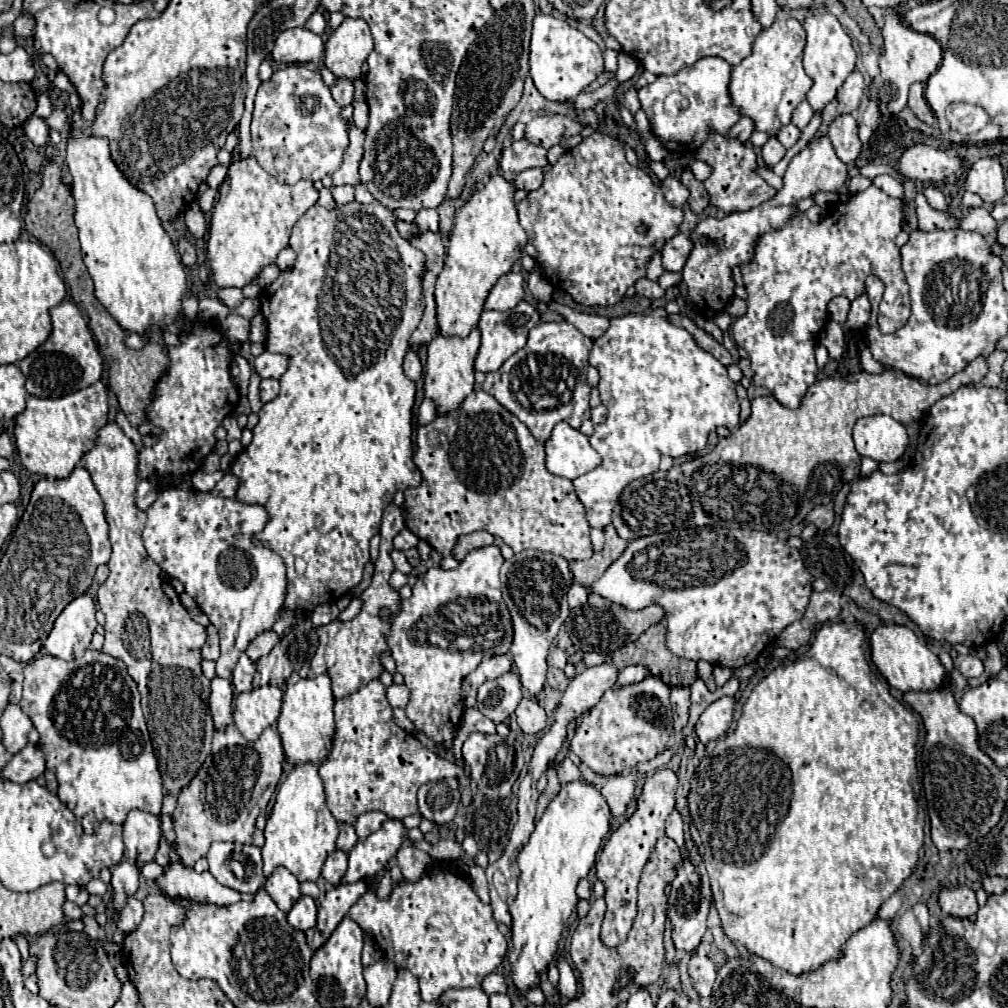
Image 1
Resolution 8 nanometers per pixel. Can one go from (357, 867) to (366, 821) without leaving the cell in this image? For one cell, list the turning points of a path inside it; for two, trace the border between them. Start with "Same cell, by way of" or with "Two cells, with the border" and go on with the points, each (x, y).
Two cells, with the border (359, 839), (365, 839), (366, 837), (369, 837), (372, 833), (378, 831), (378, 829), (380, 829), (380, 827), (382, 827), (382, 825), (389, 818)

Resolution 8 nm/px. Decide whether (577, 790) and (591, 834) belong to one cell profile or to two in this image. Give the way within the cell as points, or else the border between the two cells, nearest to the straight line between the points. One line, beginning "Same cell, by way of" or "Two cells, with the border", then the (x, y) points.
Same cell, by way of (583, 812)

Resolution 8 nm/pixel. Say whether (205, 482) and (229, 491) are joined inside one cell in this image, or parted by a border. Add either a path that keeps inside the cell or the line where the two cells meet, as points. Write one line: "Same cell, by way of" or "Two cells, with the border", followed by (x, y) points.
Two cells, with the border (210, 492), (212, 491), (212, 489), (214, 489), (216, 483), (222, 480), (222, 477), (224, 477), (224, 475), (227, 472)

